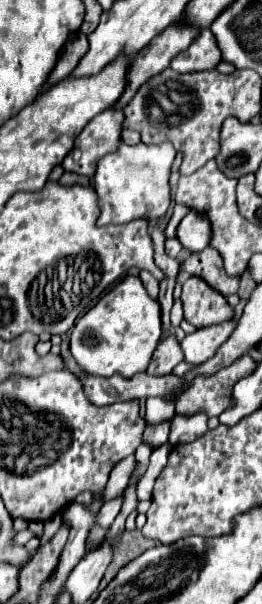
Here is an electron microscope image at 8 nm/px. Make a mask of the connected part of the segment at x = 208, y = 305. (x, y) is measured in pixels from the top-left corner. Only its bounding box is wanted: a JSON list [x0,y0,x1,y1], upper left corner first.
[182,275,232,327]

